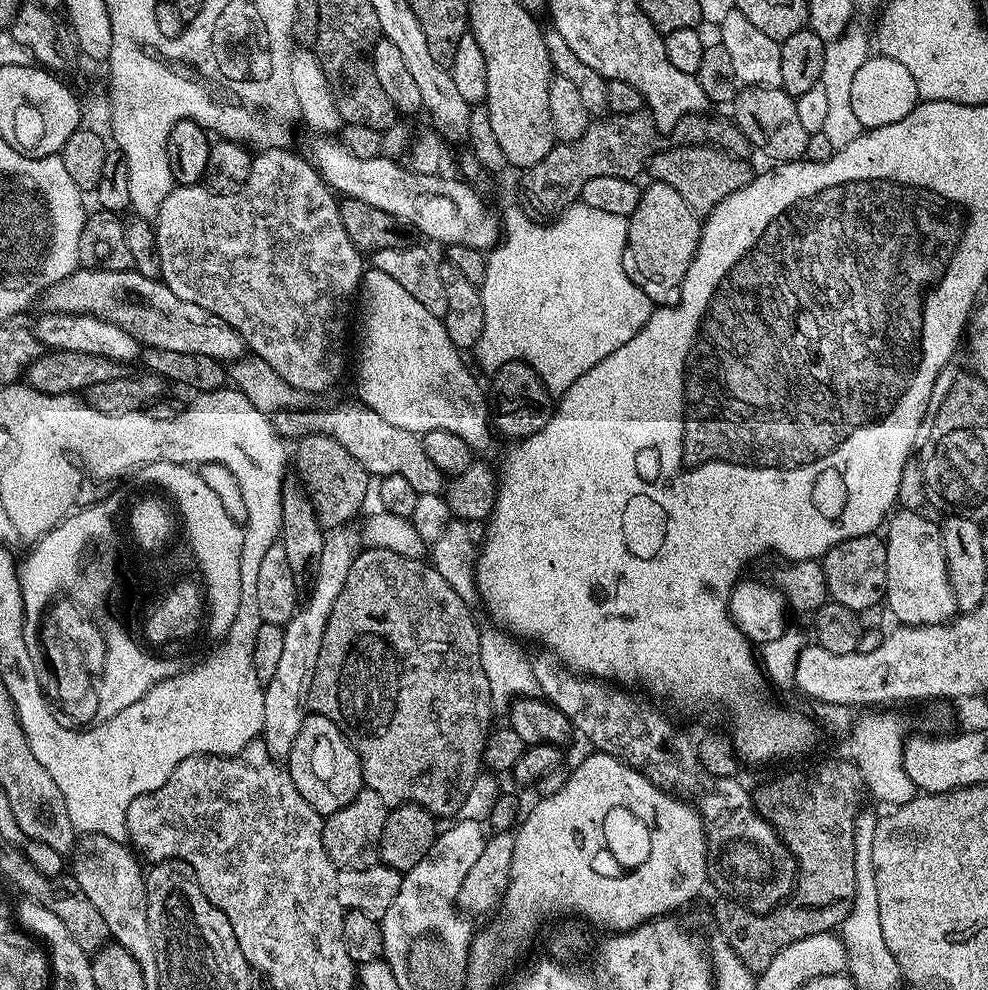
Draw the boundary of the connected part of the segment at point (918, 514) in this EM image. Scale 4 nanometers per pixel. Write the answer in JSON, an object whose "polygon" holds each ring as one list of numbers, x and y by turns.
{"polygon":[[901,507,886,521,886,590,884,600,892,616,909,628,949,623,957,615,956,595,950,586,946,554,942,550,940,524,927,520,920,510]]}

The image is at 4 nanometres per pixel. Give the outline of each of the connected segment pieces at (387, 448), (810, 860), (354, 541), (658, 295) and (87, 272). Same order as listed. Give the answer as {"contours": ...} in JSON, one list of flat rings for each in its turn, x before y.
{"contours":[[[355,399,352,400,346,401,345,404,336,404,333,408,320,408,317,412,289,410,283,413,281,420,284,421,279,421,279,431,288,438,313,434,329,436,342,446,346,446,346,450,350,450,350,454,354,454,354,458,362,462,369,477,379,478,399,474,401,478,406,478,406,482,410,482,410,486,414,486,418,495,443,493,446,488,445,474,442,470,438,470,438,466,434,466,434,462,430,462,426,450,422,450,420,436,402,426,386,422,386,418,374,414,374,410,370,410]],[[851,759,828,760,809,772,784,772,773,780,768,780,760,789,755,789,754,803,756,811,776,829,785,848,792,853,799,872,794,883,794,891,790,899,774,908,770,912,751,912,749,908,736,903,731,898,720,898,713,906,719,935,742,958,748,971,753,974,762,973,774,956,786,946,790,946,792,939,792,908,796,904,832,904,832,900,849,900,854,896,854,826,856,815,862,810,866,789,859,768]],[[345,526,333,528,325,535,322,546,322,558,318,562,314,579,311,581,312,593,308,601,303,601,290,618,290,622,283,625,282,655,274,678,264,684,264,731,262,739,270,750,270,754,277,758,287,758,294,738,298,738,298,730,306,715,308,702,308,687,314,678,314,666,318,666,318,650,322,646,322,634,326,634,328,616,334,610,334,601,338,594,342,594,342,586,350,574,350,566,354,562,358,549,362,544,362,536,355,527]],[[649,183,649,188,645,187,640,194,638,206,634,206,632,215,628,217,628,241,626,250,622,254,622,266,634,282,647,296,654,302,660,302,663,296,668,296,679,289,680,283,686,278,686,270,690,270,690,262,696,253,696,247,700,241,701,221,697,213,693,212,690,206,686,206,682,194,674,190,674,186,665,184]],[[109,268,76,269,74,274,62,278,43,293,42,304,49,312,86,314,122,326,143,345,162,350,179,350,182,354,206,354,221,362,235,362,245,355,246,345,242,334,222,322,218,314,185,302,165,286,163,280,146,278,135,270,110,270]]]}

